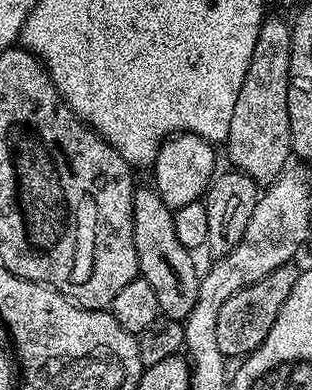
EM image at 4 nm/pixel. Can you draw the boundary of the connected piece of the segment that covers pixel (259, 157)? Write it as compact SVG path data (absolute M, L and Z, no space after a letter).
M264 17L245 84L241 84L237 104L233 104L233 120L229 120L229 136L225 143L227 154L231 157L230 165L260 184L274 182L288 169L290 162L287 161L293 158L287 107L290 59L291 22L283 18Z

